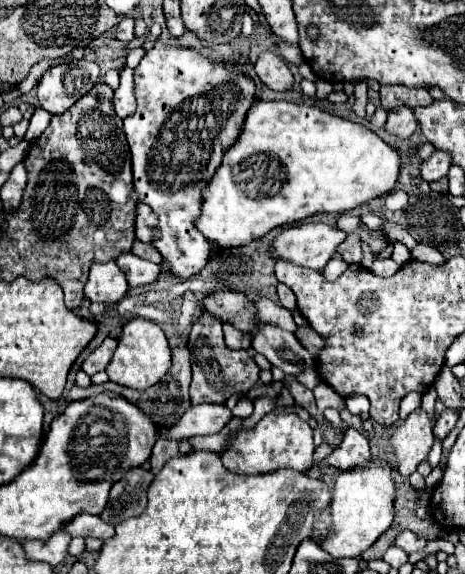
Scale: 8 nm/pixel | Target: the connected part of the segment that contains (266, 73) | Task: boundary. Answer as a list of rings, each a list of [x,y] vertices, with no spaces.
[[[263,52],[259,56],[255,62],[255,72],[259,80],[271,90],[289,90],[293,86],[293,74],[287,62],[273,52]]]

